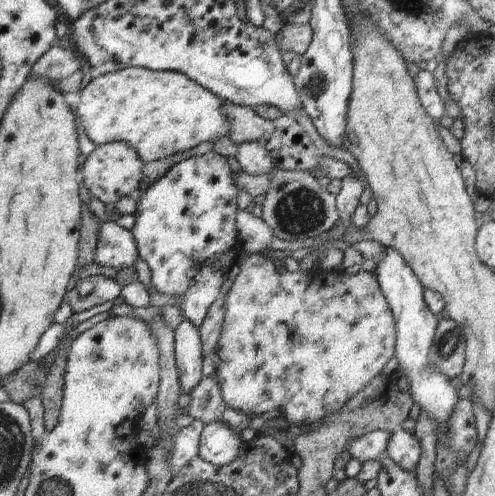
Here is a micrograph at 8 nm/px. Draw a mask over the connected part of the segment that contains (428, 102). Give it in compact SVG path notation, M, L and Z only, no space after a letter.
M420 71L413 76L414 84L416 84L416 92L420 98L422 108L426 110L428 116L432 118L442 118L446 114L444 97L441 86L434 81L434 76L429 71Z

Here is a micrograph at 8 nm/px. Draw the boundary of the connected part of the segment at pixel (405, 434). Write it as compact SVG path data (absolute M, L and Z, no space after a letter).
M397 428L390 434L386 454L390 456L390 460L393 460L405 471L412 472L415 470L418 460L420 460L422 447L414 434L402 428Z

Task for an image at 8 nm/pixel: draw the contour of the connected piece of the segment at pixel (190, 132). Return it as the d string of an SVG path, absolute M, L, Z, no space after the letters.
M129 66L94 78L79 94L80 103L76 106L76 112L86 136L96 146L108 142L126 142L136 150L144 163L159 161L177 152L190 150L198 144L215 143L220 138L230 136L230 120L224 114L225 102L180 72Z

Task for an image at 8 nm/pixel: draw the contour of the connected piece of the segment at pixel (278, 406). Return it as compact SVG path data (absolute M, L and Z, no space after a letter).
M252 253L241 264L241 271L223 297L226 314L214 374L224 404L246 416L284 418L290 427L320 424L320 420L338 412L352 396L364 390L395 356L393 312L375 274L364 269L346 273L320 267L281 274L268 256Z

